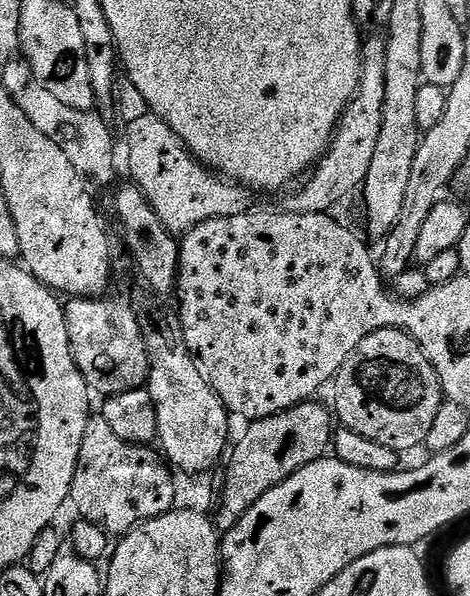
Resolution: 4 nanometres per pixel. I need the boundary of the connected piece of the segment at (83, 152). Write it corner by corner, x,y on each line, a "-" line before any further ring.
37,85
27,87
25,93
17,96
17,100
18,107
24,109
24,117
28,117
28,121
32,121
32,125
36,125
40,133
56,141
64,149
64,153
68,153
68,161
72,161
72,165
82,176
92,175
96,179
113,177
114,163
110,160
110,154
113,153
114,147
110,144
109,133
97,119
97,114
72,109
64,105
64,101
56,101
54,94
48,93
48,89

